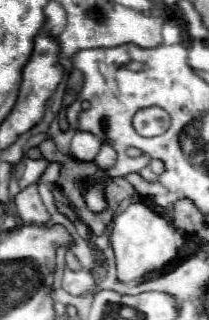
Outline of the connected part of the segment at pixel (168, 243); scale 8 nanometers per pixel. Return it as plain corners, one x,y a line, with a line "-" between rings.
132,202
128,210
122,210
114,218
114,226
110,232
110,244
116,258
116,274
120,282
142,280
146,274
160,270
168,262
176,258
178,244
176,232
164,216
158,216
148,204

